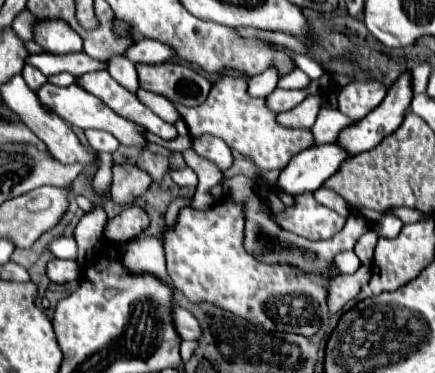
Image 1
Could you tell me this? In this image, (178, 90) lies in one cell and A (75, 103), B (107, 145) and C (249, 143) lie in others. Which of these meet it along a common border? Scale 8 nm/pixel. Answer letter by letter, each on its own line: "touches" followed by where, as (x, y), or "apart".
A: apart
B: apart
C: touches (197, 104)

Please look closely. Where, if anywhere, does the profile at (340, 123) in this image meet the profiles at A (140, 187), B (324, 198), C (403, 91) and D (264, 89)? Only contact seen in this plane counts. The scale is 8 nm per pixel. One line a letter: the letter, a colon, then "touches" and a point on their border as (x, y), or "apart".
A: apart
B: apart
C: touches (342, 129)
D: apart

